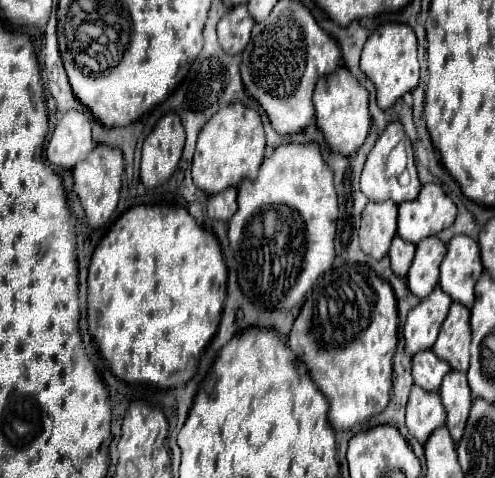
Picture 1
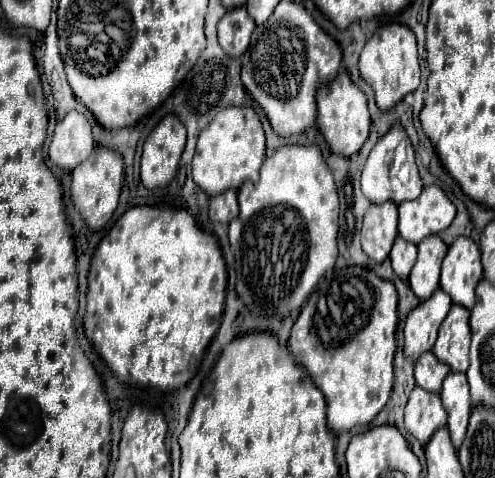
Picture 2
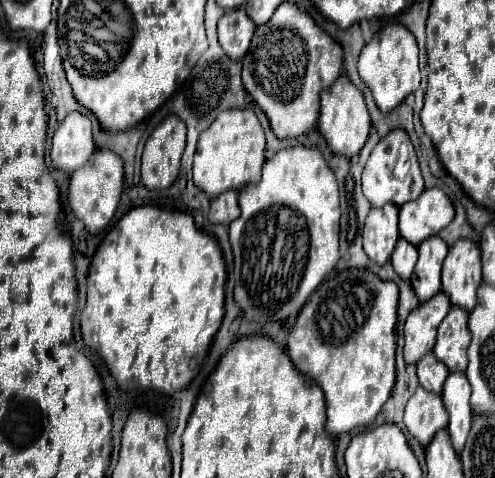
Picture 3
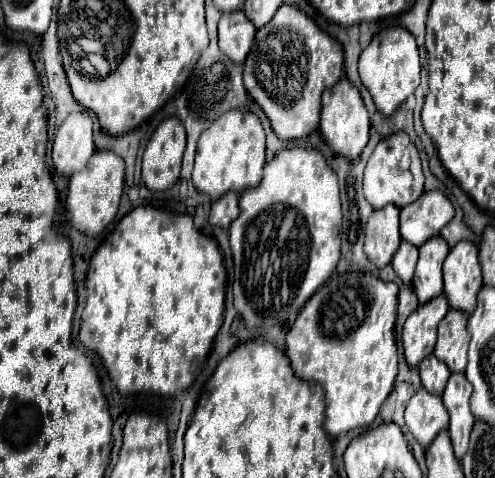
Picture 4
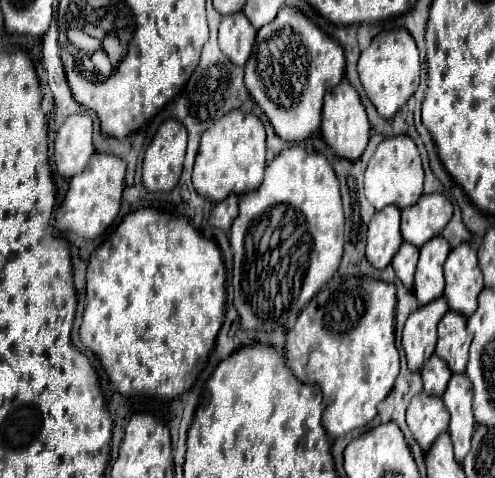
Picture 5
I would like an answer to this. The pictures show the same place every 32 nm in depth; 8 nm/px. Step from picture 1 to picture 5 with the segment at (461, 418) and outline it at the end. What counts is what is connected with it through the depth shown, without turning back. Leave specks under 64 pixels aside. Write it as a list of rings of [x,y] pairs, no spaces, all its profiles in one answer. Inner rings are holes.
[[[454,374],[448,382],[446,392],[442,394],[444,406],[450,412],[450,438],[454,444],[456,460],[462,462],[470,448],[470,438],[474,432],[474,416],[472,416],[472,384],[464,374]]]

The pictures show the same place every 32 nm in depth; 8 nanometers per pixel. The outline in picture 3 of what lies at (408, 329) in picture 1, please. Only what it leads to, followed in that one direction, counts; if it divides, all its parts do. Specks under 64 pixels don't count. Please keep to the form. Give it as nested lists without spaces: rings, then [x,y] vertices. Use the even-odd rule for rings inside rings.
[[[438,292],[428,302],[422,302],[410,312],[404,324],[404,358],[414,364],[420,356],[428,354],[436,344],[436,330],[450,310],[450,298]]]

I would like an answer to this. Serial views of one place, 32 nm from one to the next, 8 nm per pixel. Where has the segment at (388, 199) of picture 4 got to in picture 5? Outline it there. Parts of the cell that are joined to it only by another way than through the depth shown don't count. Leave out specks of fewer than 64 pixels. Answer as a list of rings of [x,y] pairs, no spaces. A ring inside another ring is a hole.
[[[398,134],[392,138],[386,138],[378,144],[372,160],[366,168],[364,178],[364,194],[368,202],[380,210],[388,204],[394,204],[398,208],[406,208],[416,204],[416,200],[422,196],[422,184],[424,184],[424,170],[420,162],[420,154],[416,144],[406,134]]]

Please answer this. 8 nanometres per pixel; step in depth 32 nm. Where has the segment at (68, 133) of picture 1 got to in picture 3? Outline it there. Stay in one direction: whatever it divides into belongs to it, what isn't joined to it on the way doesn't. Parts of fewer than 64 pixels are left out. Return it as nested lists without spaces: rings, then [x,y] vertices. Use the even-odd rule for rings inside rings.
[[[70,112],[54,132],[50,158],[58,170],[72,174],[88,160],[94,148],[90,118],[80,112]]]

